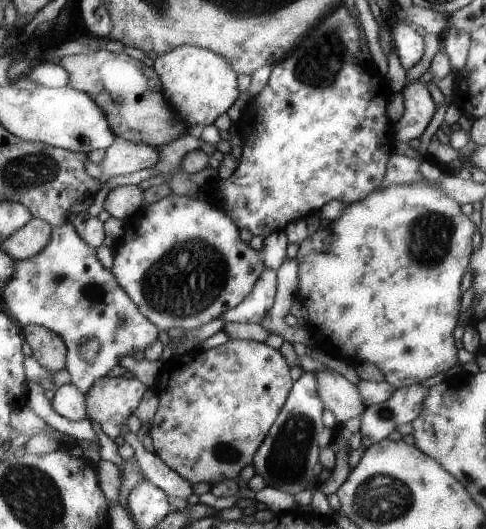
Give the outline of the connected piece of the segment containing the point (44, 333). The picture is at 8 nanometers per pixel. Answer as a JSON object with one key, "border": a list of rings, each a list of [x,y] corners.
{"border":[[[29,324],[21,328],[24,341],[31,346],[33,355],[41,366],[51,372],[66,369],[66,359],[69,353],[61,336],[45,326]]]}

